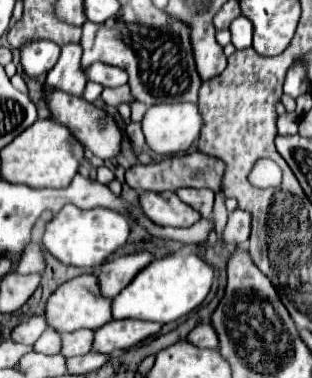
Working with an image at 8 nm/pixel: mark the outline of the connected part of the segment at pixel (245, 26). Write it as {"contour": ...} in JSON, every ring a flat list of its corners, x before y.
{"contour":[[236,17,230,23,230,33,232,33,232,45,236,49,246,49,252,47,252,23,246,17]]}

